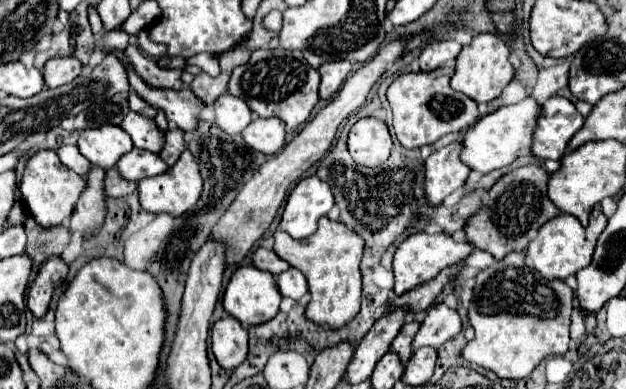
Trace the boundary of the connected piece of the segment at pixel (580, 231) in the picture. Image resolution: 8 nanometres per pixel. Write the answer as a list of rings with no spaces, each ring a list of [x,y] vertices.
[[[598,204],[590,212],[590,224],[586,228],[576,220],[576,216],[558,214],[556,218],[542,224],[538,230],[538,236],[530,242],[530,246],[526,250],[526,258],[524,258],[526,266],[538,270],[546,280],[554,280],[554,278],[566,280],[570,274],[576,274],[578,270],[582,270],[590,264],[596,240],[598,240],[600,232],[606,228],[606,220],[608,218],[602,214]]]

